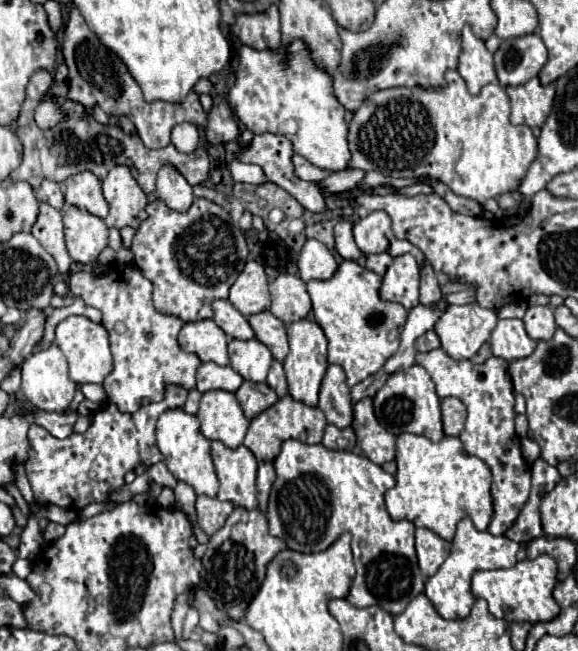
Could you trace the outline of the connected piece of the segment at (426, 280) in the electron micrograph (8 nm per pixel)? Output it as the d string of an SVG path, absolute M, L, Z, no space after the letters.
M424 262L420 266L420 302L432 304L440 298L442 298L442 292L440 292L440 284L436 280L436 274L434 274L430 262Z

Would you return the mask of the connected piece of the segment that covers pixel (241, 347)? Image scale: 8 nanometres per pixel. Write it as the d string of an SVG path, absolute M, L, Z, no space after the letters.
M256 338L228 342L230 366L248 382L264 382L272 364L270 350Z

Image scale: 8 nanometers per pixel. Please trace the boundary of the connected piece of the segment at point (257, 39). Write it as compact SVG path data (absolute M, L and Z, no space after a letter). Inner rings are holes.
M272 4L268 10L256 14L236 14L232 30L238 36L240 44L248 44L256 50L278 48L282 36L278 6Z

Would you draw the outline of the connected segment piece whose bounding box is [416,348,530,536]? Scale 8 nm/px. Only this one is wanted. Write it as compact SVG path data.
M442 348L418 354L416 364L426 368L432 382L436 384L436 394L440 398L454 396L464 402L468 416L460 440L466 452L484 460L492 470L494 516L488 526L488 532L494 536L508 532L530 494L530 472L520 452L520 440L514 432L516 414L514 414L512 384L504 374L508 364L496 356L488 358L484 364L472 364L470 360L452 360Z

